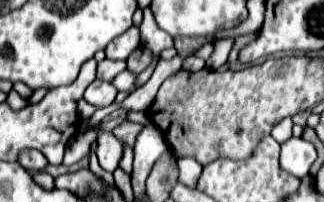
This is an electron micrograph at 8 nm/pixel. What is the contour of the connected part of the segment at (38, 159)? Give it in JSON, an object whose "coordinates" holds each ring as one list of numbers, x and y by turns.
{"coordinates":[[22,151,18,163,20,163,26,171,30,171,30,173,44,171,46,165,48,165,48,161,44,159,44,155,42,155,40,151]]}

